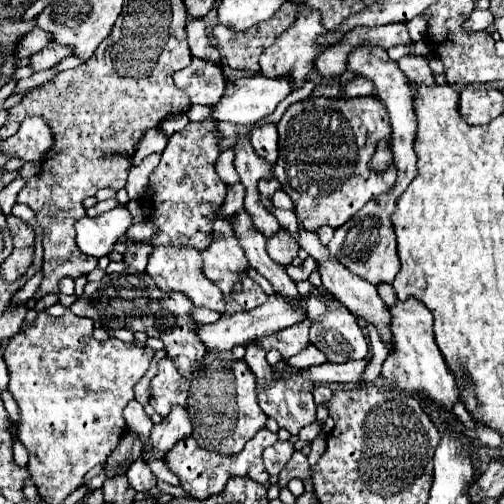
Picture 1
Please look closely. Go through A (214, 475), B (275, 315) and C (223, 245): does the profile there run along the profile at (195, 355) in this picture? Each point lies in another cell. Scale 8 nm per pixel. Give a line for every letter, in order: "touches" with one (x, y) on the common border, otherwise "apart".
A: apart
B: touches (198, 338)
C: apart

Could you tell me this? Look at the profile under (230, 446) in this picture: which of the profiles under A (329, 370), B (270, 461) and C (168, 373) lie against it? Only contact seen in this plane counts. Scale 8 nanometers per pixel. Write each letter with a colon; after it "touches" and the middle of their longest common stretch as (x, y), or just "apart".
A: touches (258, 403)
B: apart
C: touches (188, 393)

